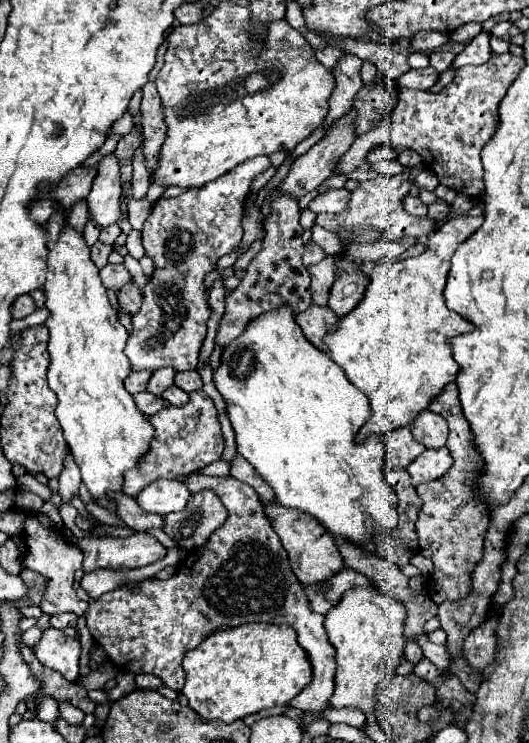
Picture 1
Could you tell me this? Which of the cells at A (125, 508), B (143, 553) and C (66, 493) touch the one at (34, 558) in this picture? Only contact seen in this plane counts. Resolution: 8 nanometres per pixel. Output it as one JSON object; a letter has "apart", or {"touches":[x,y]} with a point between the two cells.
{"A":"apart","B":{"touches":[83,557]},"C":"apart"}

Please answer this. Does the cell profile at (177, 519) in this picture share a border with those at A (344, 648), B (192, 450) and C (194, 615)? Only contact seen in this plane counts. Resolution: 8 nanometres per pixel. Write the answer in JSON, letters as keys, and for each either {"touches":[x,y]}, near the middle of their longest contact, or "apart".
{"A":"apart","B":"apart","C":{"touches":[220,525]}}

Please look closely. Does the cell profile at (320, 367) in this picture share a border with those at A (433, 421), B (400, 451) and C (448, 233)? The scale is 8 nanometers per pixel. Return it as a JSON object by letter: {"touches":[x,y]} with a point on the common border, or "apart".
{"A":"apart","B":{"touches":[384,450]},"C":{"touches":[363,393]}}

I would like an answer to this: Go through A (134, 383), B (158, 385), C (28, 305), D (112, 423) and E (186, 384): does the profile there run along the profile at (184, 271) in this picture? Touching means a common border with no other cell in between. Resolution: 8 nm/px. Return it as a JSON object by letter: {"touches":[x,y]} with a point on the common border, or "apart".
{"A":{"touches":[142,369]},"B":{"touches":[166,366]},"C":"apart","D":{"touches":[126,353]},"E":{"touches":[186,370]}}

